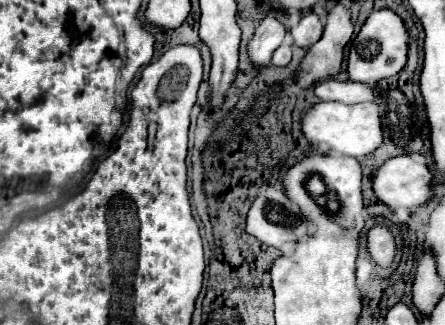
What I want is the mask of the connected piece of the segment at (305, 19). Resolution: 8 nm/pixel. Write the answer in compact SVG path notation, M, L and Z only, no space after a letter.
M306 12L302 16L300 24L290 28L290 36L292 36L294 44L302 46L302 48L310 48L312 44L316 44L320 40L322 32L324 32L324 26L314 12Z

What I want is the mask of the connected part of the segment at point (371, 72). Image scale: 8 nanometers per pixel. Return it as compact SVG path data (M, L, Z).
M388 8L376 10L368 16L362 30L352 40L348 56L348 76L354 82L372 84L382 78L398 74L406 66L406 60L408 60L408 28L404 26L404 20Z

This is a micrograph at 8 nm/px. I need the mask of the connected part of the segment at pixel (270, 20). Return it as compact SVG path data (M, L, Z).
M266 16L256 28L254 38L248 44L248 54L252 62L258 68L264 68L270 64L270 58L274 50L284 42L286 38L286 26L276 18L276 16Z

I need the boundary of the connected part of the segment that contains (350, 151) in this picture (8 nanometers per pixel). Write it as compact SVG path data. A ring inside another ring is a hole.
M320 102L304 112L302 130L304 130L304 136L312 144L318 144L318 146L328 144L330 150L338 154L354 156L354 158L362 158L376 152L384 142L380 110L376 102L362 102L362 104L352 104L352 106L340 104L340 102Z

